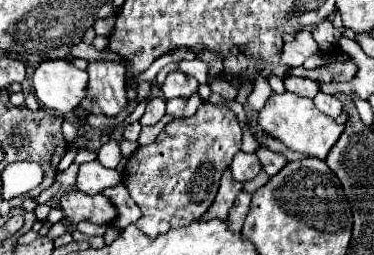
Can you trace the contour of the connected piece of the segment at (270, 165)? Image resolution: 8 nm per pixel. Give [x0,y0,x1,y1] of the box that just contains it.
[255,146,287,176]

